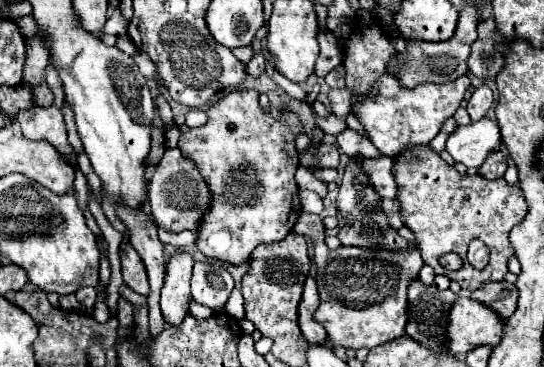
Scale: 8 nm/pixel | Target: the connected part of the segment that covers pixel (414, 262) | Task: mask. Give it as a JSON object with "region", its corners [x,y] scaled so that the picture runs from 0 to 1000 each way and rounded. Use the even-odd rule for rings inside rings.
{"region":[[[555,578],[540,632],[566,632],[577,649],[577,714],[585,730],[581,774],[588,790],[588,834],[577,872],[588,877],[610,943],[632,948],[691,948],[743,910],[750,877],[750,774],[768,757],[779,725],[768,681],[721,687],[721,681],[669,681],[632,676],[607,681],[596,665],[596,616],[585,610],[581,583]]]}

